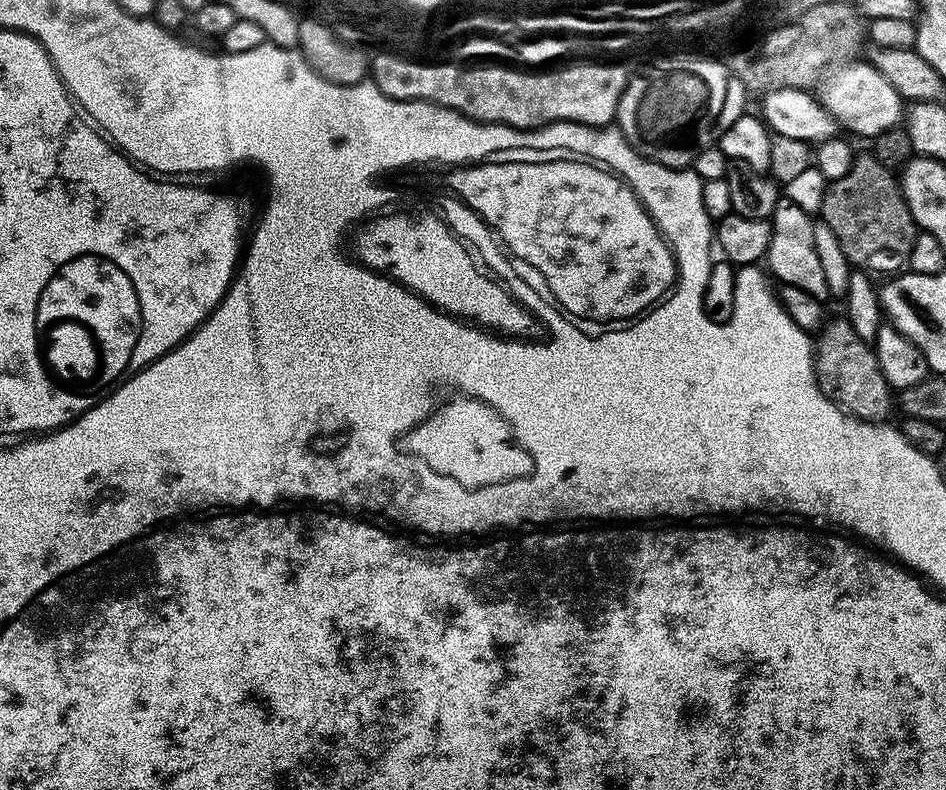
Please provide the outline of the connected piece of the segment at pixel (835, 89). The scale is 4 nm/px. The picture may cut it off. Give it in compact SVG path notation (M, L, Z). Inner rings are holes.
M870 62L856 63L841 63L824 72L818 84L818 99L843 131L845 128L848 132L875 138L901 123L902 98Z

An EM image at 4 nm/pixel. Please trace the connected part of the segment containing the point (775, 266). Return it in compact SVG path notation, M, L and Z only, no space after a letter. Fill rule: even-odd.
M781 198L772 212L770 223L772 237L766 257L767 271L773 277L776 275L780 284L798 286L798 290L806 290L806 294L822 302L827 301L830 293L826 286L826 274L822 270L822 262L818 259L818 250L814 246L813 217L794 202Z

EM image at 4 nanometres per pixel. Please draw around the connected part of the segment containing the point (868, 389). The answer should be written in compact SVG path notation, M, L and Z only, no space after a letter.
M848 319L831 320L827 321L826 327L814 340L814 363L817 384L819 384L820 389L833 404L840 405L845 412L855 416L857 420L865 422L887 421L889 419L888 415L894 412L894 389L888 385L882 370L878 366L875 347L871 343L863 341L854 332L854 327L852 327Z

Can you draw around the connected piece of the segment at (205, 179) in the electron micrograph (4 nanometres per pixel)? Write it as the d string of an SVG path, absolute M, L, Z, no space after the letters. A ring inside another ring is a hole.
M56 72L56 76L60 76L60 88L68 92L68 100L64 100L64 104L60 104L60 100L56 100L56 104L52 104L52 100L44 100L44 108L36 108L36 116L32 116L32 112L16 112L16 116L24 120L24 128L32 124L32 132L40 132L40 136L56 136L56 140L60 140L60 136L80 136L80 140L84 140L84 136L92 132L92 136L96 136L96 140L104 140L104 144L108 144L108 148L112 148L112 152L116 152L116 156L120 156L120 160L124 160L124 164L128 164L132 172L140 172L140 176L144 176L144 180L152 180L152 184L160 184L160 180L164 180L164 184L172 184L172 188L176 188L176 184L188 184L188 188L192 188L198 198L208 201L232 200L232 204L236 204L234 211L240 212L240 216L248 220L248 232L244 236L245 240L238 246L238 258L229 275L229 281L236 284L236 280L244 276L244 268L248 268L248 256L252 256L256 232L260 232L260 224L264 224L262 214L266 214L268 203L272 200L272 172L268 172L268 164L260 164L260 160L232 160L232 164L220 164L220 168L180 168L179 174L174 174L174 170L152 168L139 158L133 158L112 137L112 132L108 132L108 128L104 128L104 124L100 124L100 120L96 120L96 116L92 116L88 108L84 108L84 100L80 100L76 92L68 89L61 72ZM44 124L48 124L48 128L44 128Z

